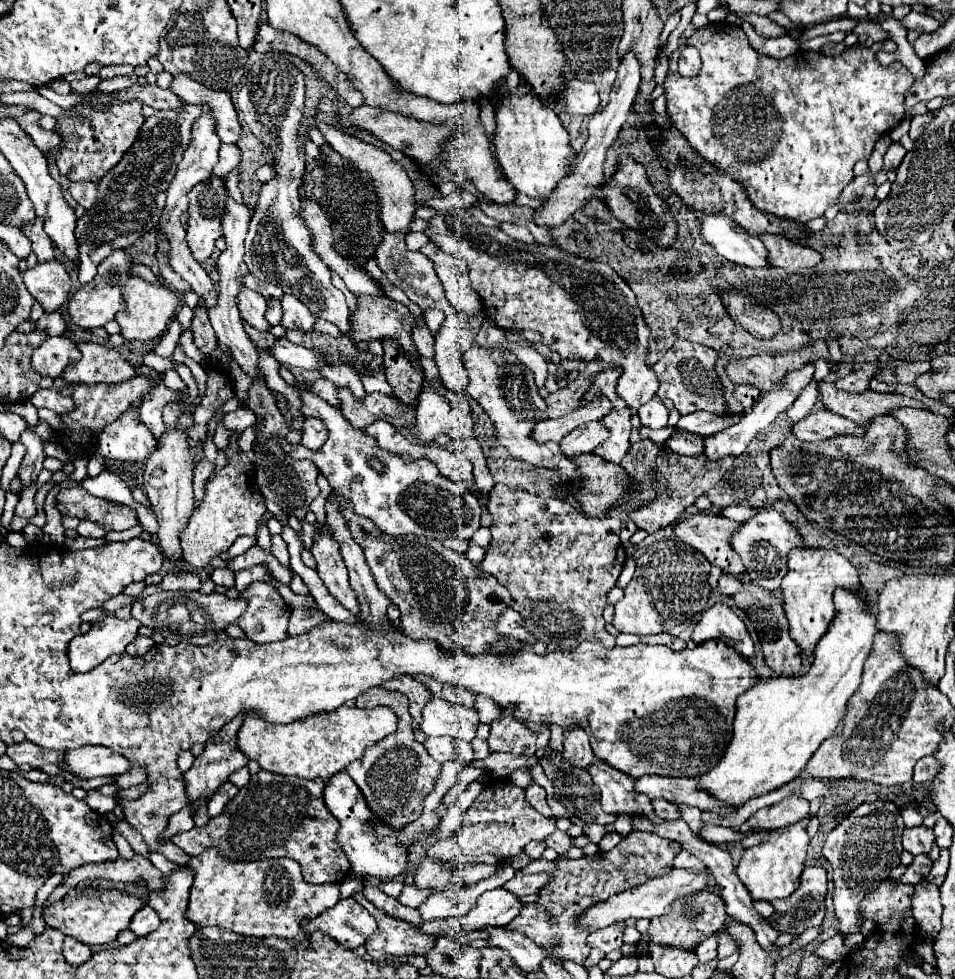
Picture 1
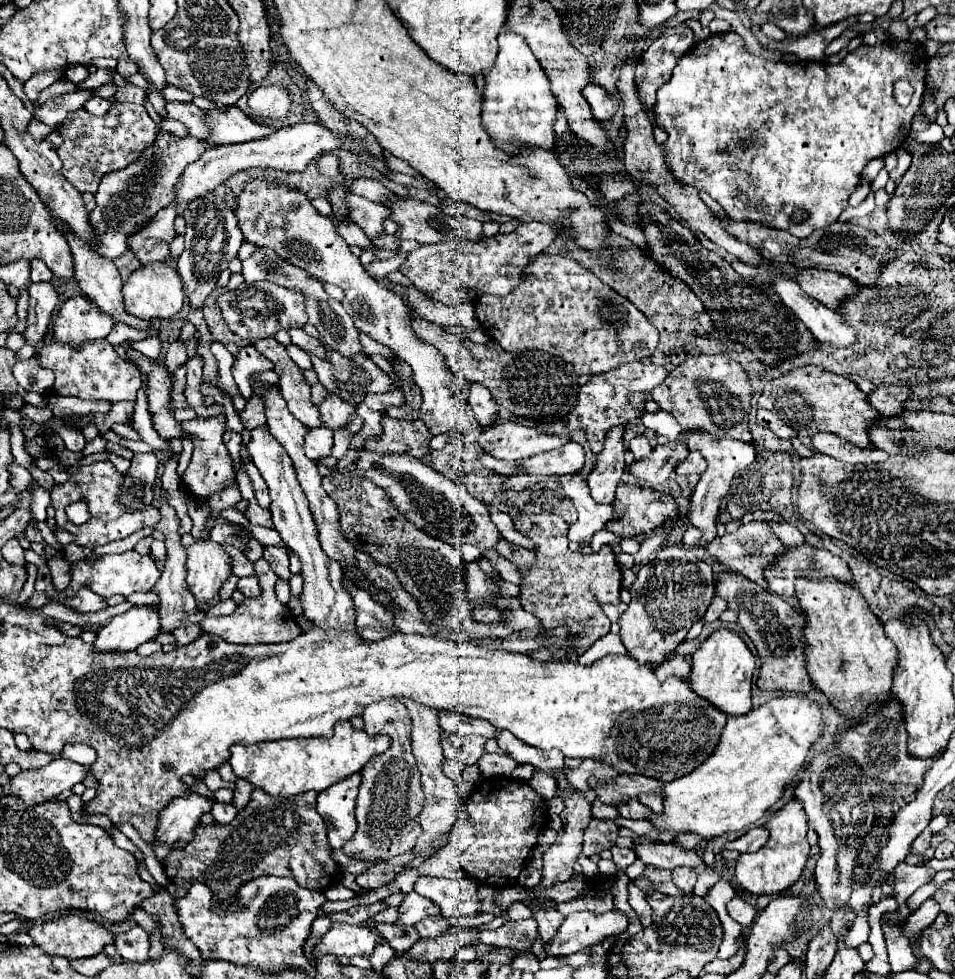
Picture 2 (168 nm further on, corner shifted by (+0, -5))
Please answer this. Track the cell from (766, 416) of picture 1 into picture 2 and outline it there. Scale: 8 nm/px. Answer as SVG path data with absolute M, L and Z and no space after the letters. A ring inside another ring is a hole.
M694 434L688 440L688 448L700 450L708 462L708 468L702 472L700 482L692 494L692 508L688 512L690 522L704 532L698 546L706 546L710 540L716 538L716 518L718 518L718 510L720 510L720 500L726 496L734 474L742 468L748 468L754 462L756 444L754 442L738 442L734 438L714 438L712 434Z

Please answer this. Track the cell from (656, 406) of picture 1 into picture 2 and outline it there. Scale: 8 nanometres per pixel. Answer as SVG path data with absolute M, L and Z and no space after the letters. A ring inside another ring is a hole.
M644 434L636 436L636 438L630 442L630 446L628 446L628 448L630 448L630 452L634 454L634 458L636 458L636 460L652 452L652 448L650 448L650 444L648 444L648 438L646 438Z

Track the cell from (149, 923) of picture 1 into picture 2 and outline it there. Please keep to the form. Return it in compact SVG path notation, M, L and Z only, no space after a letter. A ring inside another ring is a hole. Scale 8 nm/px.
M132 924L132 928L124 934L120 934L114 944L118 948L118 954L124 960L144 962L148 958L148 950L150 950L150 932L138 924Z

